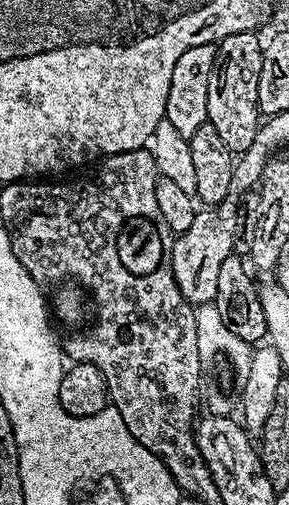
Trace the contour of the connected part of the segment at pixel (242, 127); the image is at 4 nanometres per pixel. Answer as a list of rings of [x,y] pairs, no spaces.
[[[255,32],[229,34],[224,40],[218,41],[213,62],[213,74],[209,74],[209,110],[207,123],[217,129],[217,134],[229,146],[233,154],[242,154],[253,146],[253,138],[257,138],[257,130],[261,123],[261,113],[257,102],[257,81],[261,78],[261,42]]]

